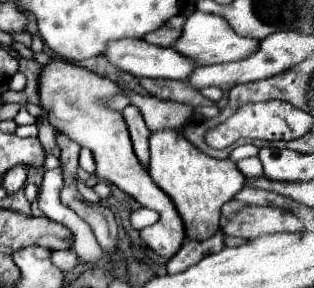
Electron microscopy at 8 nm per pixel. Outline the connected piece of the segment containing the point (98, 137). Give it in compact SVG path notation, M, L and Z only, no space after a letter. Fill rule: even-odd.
M51 59L47 65L41 67L41 75L39 75L39 99L41 99L41 107L45 107L47 111L47 119L51 127L57 133L67 135L81 147L91 149L95 157L95 165L97 165L97 175L101 179L117 185L123 193L139 201L143 207L155 209L161 215L155 225L143 231L141 239L157 255L171 259L185 239L185 227L181 225L181 217L173 201L165 197L165 193L161 193L157 185L153 185L153 179L137 161L121 111L113 111L107 107L107 101L119 95L121 91L123 89L111 79L101 77L75 63L67 63L63 59Z

